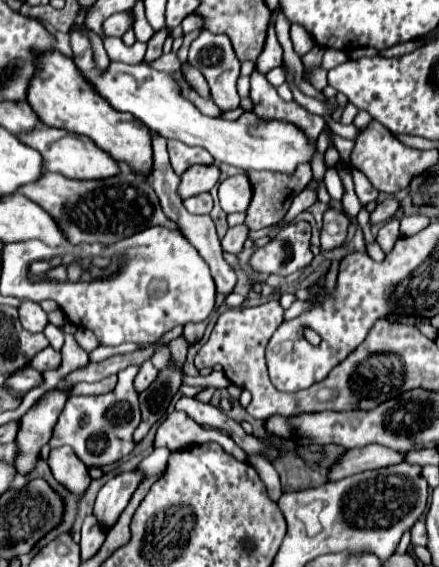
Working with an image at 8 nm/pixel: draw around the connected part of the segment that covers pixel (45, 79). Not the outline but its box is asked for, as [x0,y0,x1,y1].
[27,52,153,178]

